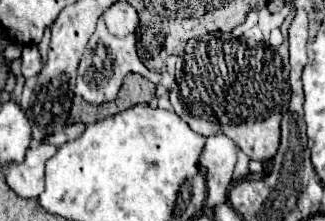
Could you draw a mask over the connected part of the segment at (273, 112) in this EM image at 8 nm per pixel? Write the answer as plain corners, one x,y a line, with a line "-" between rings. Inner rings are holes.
215,32
193,38
185,46
183,80
177,94
171,88
175,112
201,136
225,134
251,160
271,160
279,148
281,116
289,106
289,52
287,42
271,48
265,42

